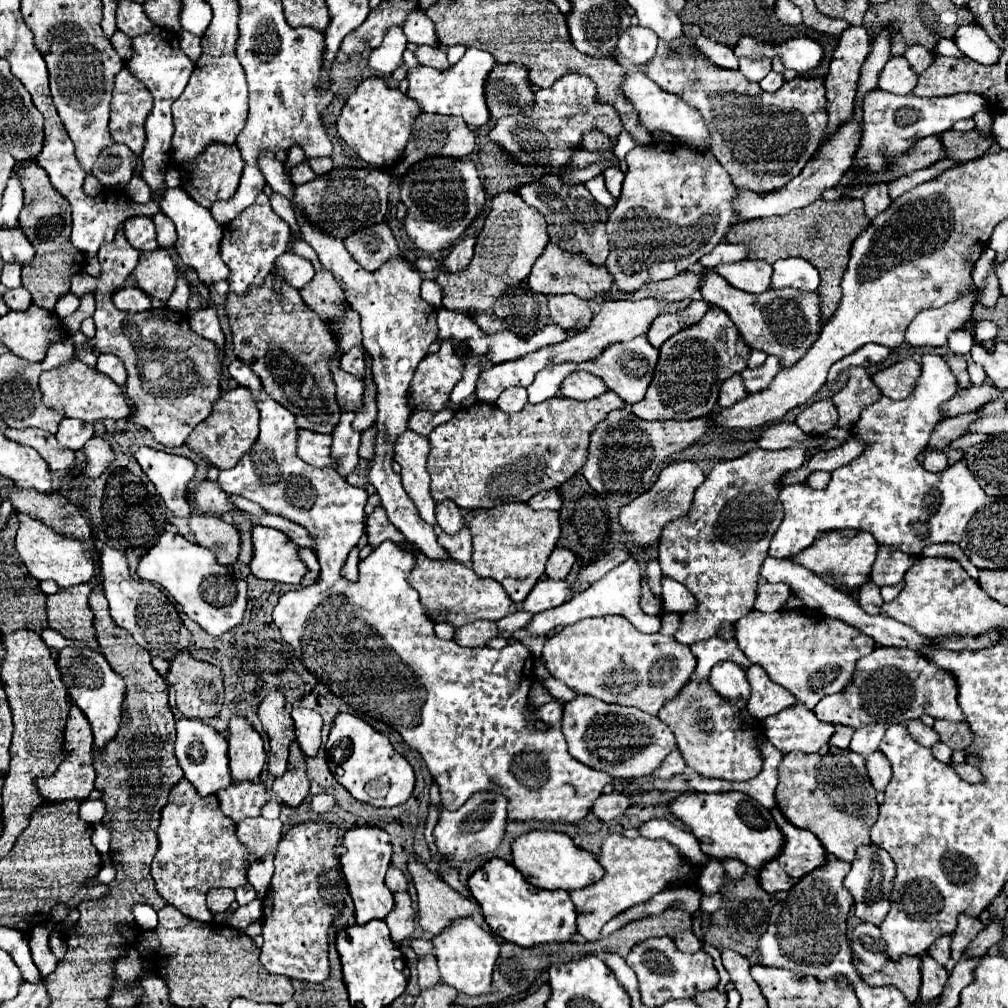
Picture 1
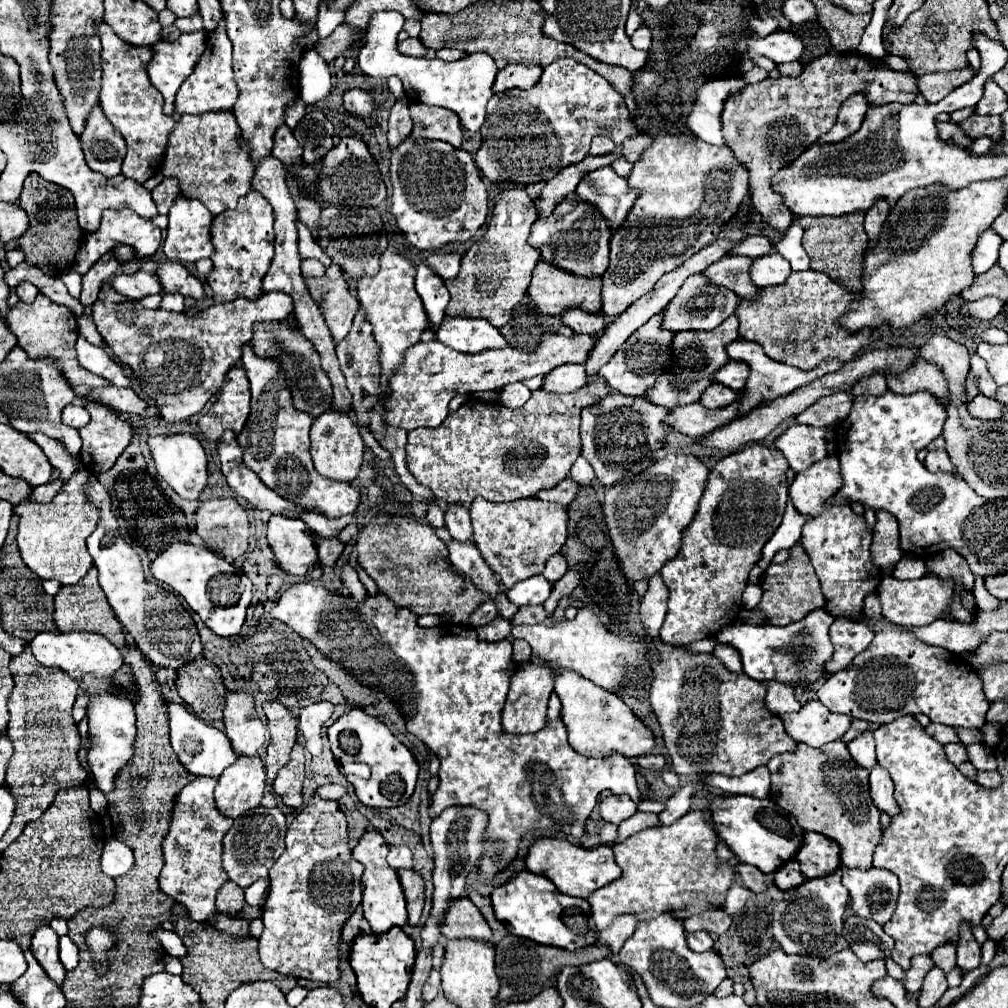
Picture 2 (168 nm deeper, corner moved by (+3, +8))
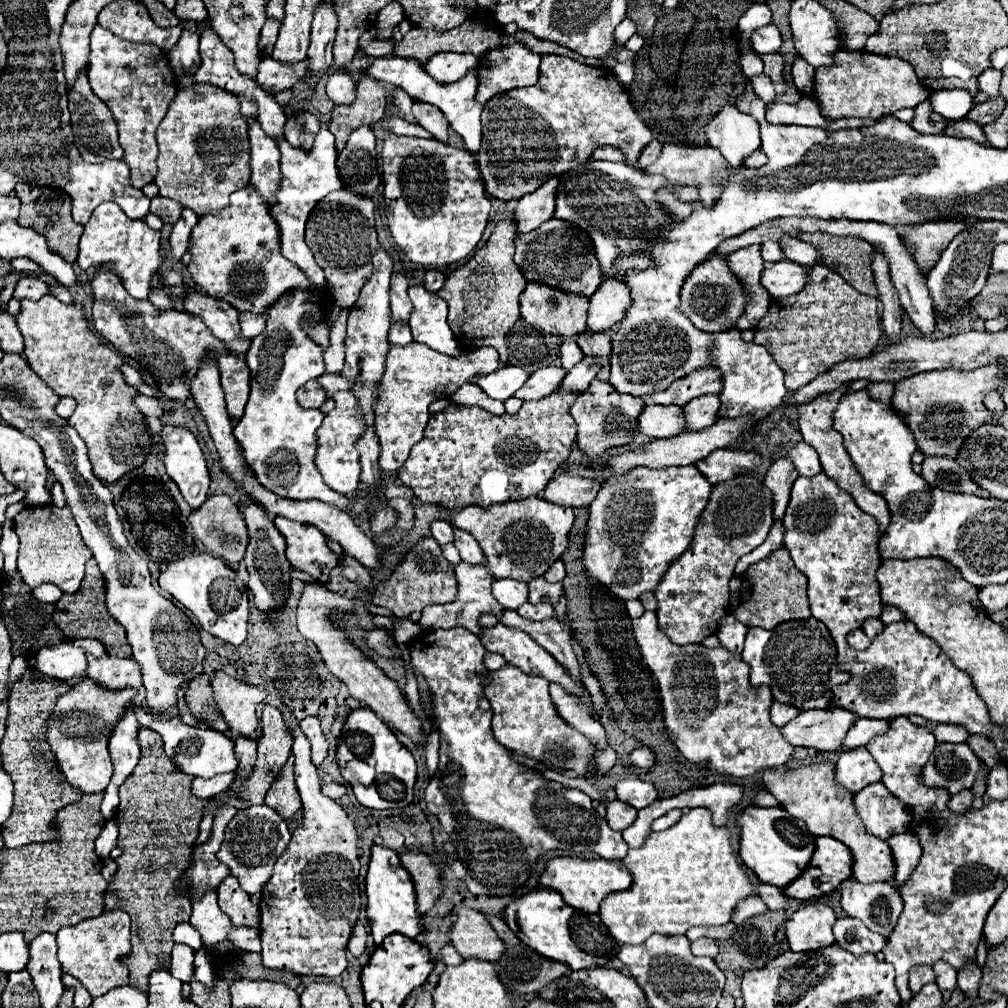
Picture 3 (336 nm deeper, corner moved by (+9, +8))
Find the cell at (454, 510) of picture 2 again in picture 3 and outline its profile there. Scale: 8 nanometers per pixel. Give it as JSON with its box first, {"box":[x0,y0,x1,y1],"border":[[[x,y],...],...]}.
{"box":[454,528,486,564],"border":[[[454,528],[454,546],[458,548],[464,562],[468,562],[468,564],[484,564],[486,562],[482,548],[474,540],[474,536],[470,536],[470,532]]]}

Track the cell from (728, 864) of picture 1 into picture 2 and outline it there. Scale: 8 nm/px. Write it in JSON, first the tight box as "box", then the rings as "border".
{"box":[736,864,768,892],"border":[[[738,864],[736,866],[736,872],[740,876],[740,880],[744,882],[746,888],[750,888],[752,892],[766,892],[768,884],[766,884],[766,876],[756,868],[756,866],[750,866],[750,864]]]}

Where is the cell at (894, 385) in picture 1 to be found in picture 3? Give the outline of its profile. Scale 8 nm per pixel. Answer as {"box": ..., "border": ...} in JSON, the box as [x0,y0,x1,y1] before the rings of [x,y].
{"box":[892,366,998,456],"border":[[[982,366],[970,372],[958,370],[934,370],[920,372],[906,380],[900,380],[894,388],[892,406],[902,412],[910,424],[910,430],[916,436],[918,450],[926,456],[956,456],[962,440],[978,424],[990,422],[988,408],[982,404],[982,396],[990,390],[996,390],[994,376],[998,366]]]}

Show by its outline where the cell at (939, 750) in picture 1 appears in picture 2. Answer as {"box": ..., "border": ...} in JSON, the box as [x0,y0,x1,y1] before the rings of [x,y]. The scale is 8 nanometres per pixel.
{"box":[944,742,968,766],"border":[[[962,742],[946,744],[946,746],[944,746],[944,752],[946,752],[948,762],[954,764],[954,766],[960,766],[962,762],[968,762],[968,752],[966,752],[966,746],[964,746]]]}

